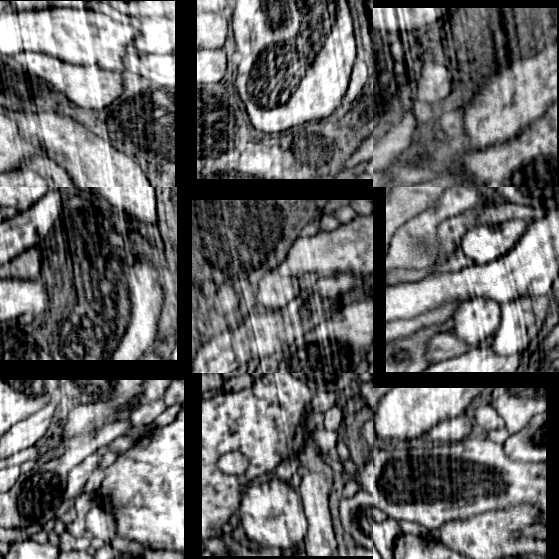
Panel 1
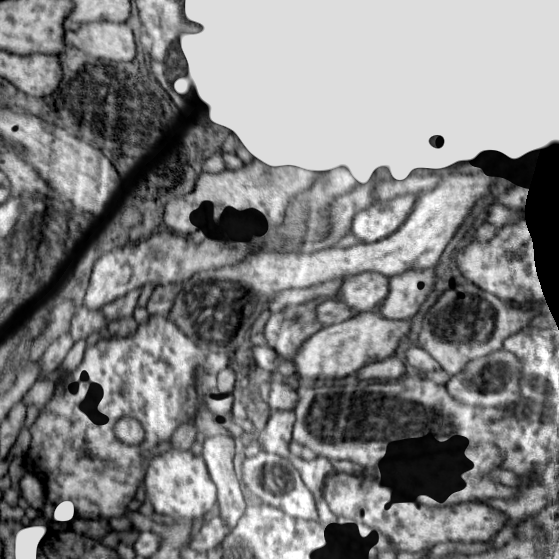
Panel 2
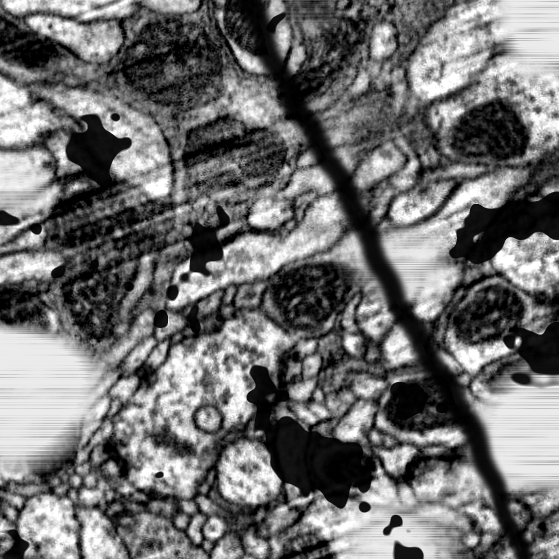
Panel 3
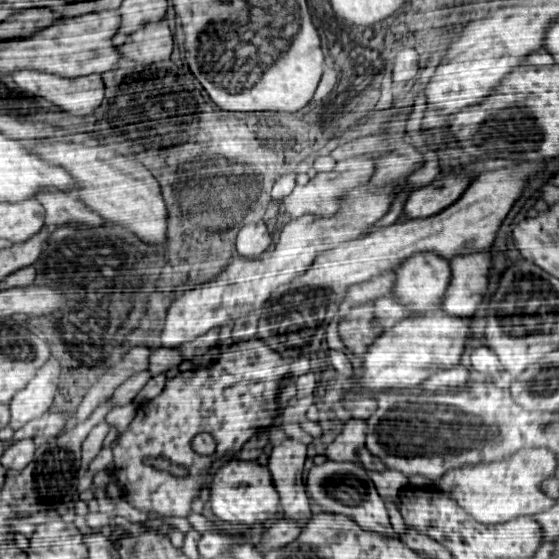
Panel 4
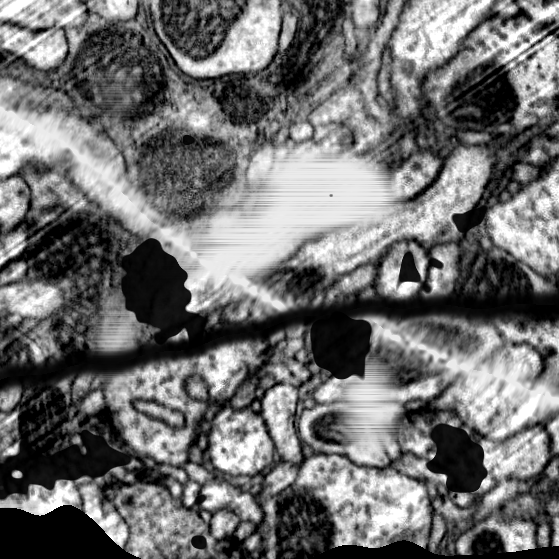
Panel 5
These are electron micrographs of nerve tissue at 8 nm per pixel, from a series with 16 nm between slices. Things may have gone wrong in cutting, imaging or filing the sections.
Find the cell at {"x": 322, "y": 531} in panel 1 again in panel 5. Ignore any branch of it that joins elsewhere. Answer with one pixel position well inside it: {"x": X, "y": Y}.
{"x": 280, "y": 402}

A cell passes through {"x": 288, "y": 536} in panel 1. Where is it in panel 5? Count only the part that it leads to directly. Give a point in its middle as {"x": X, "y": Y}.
{"x": 239, "y": 444}

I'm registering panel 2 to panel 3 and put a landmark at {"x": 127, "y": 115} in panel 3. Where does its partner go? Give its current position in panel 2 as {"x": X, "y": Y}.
{"x": 75, "y": 144}

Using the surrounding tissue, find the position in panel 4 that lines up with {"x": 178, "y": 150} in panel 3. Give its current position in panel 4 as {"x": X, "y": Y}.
{"x": 167, "y": 187}

